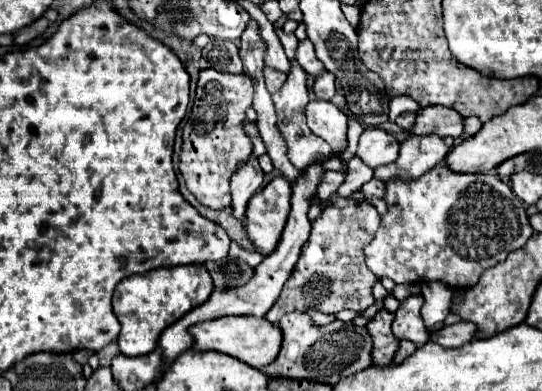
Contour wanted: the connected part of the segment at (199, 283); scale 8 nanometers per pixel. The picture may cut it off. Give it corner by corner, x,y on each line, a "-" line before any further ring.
200,263
190,265
176,265
176,267
158,267
148,271
146,275
130,275
124,277
114,291
112,307
114,313
122,325
122,331
118,335
120,353
128,357
146,355
156,349
156,341
160,333
176,323
180,317
184,317
190,309
204,303
214,285
210,279
210,273

